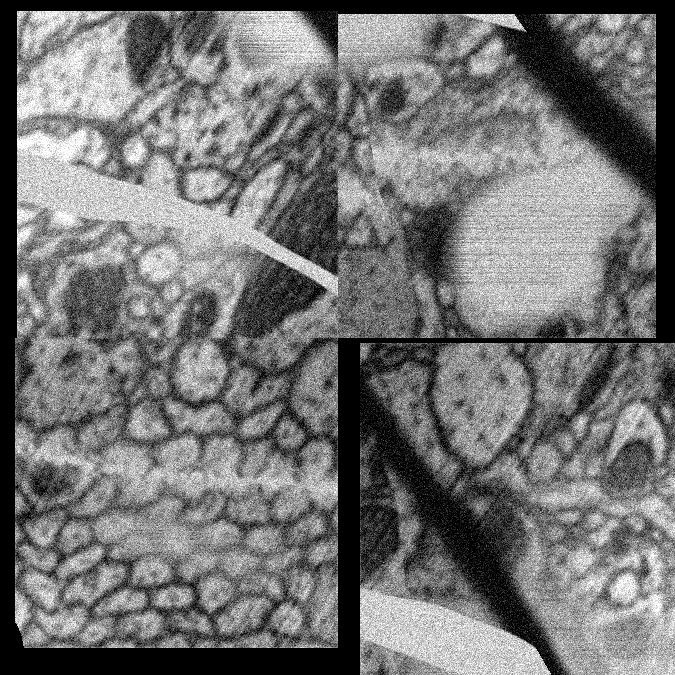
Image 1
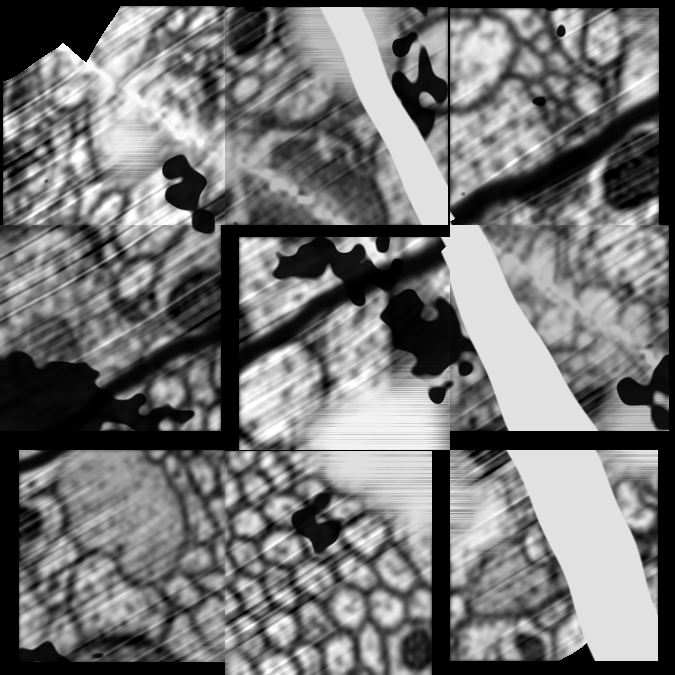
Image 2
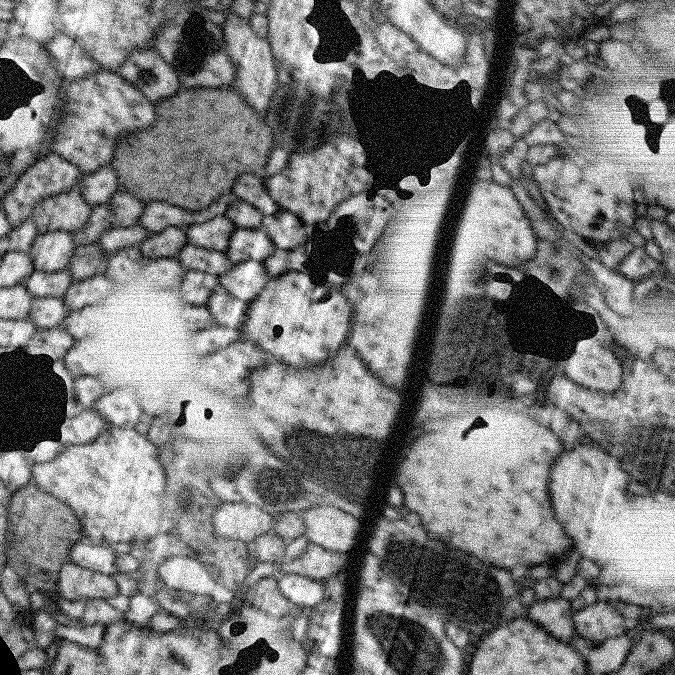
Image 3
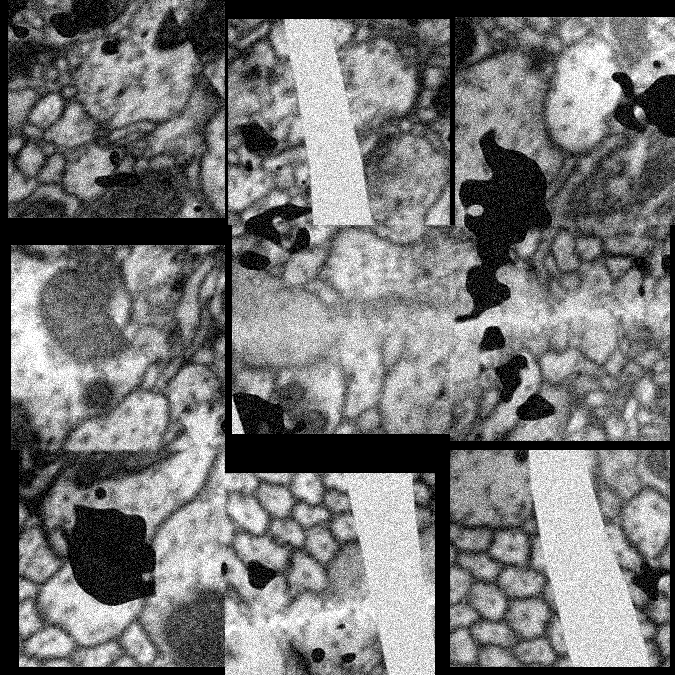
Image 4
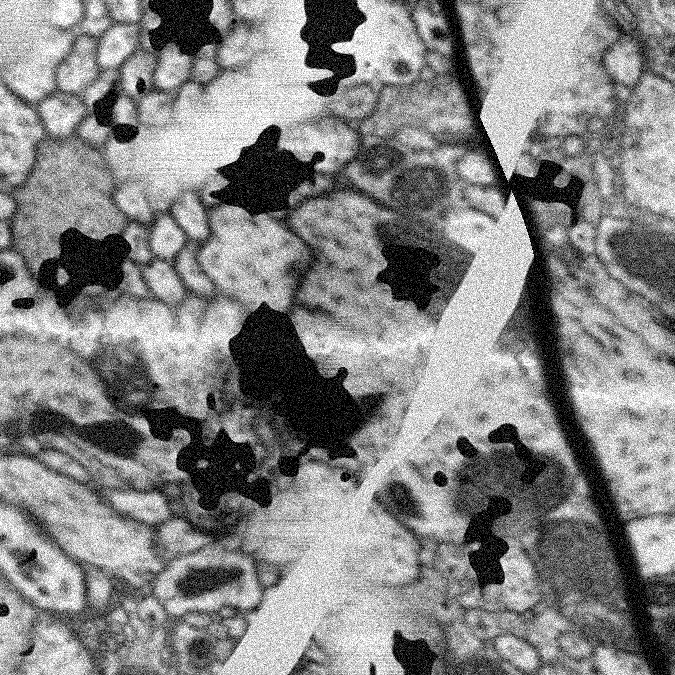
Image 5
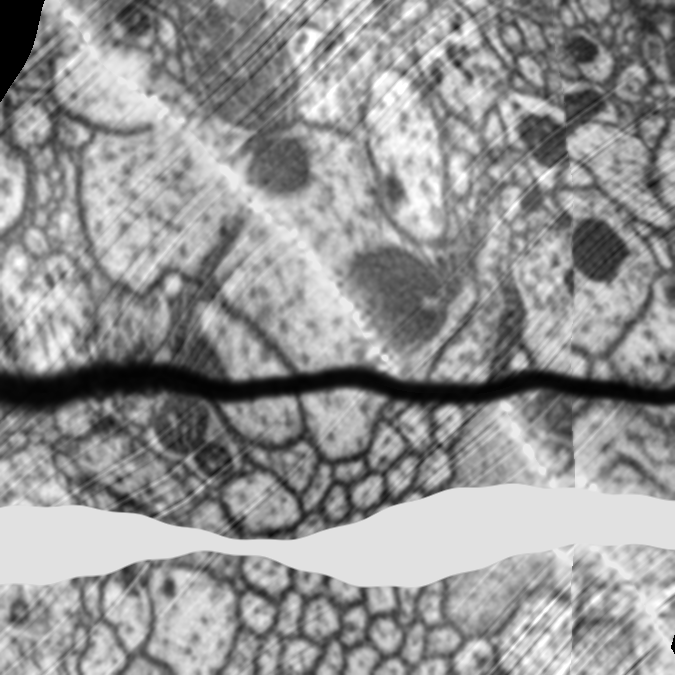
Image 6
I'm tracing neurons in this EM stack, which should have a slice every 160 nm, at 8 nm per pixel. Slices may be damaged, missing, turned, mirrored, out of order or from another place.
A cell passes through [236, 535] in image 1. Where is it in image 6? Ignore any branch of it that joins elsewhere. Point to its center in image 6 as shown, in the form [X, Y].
[355, 674]

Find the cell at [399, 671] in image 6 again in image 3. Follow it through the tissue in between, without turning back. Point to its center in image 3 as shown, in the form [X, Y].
[89, 262]

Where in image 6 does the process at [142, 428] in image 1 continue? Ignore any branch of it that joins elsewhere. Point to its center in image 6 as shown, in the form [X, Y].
[257, 612]

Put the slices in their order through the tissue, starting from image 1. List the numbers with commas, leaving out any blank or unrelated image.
1, 2, 3, 4, 5, 6

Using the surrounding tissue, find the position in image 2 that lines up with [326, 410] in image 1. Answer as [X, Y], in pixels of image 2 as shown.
[255, 411]

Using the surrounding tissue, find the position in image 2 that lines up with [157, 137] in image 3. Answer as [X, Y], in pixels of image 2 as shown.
[132, 545]

